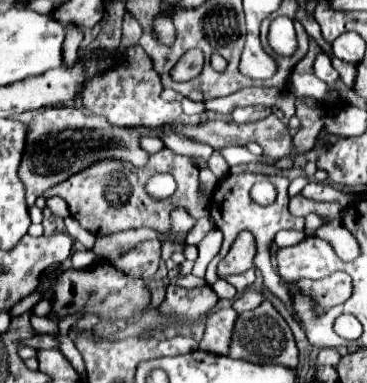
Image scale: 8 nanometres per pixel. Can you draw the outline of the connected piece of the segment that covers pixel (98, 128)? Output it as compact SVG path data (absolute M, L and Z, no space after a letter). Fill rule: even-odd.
M46 109L34 113L28 123L26 147L18 169L18 177L26 187L26 203L34 205L46 189L104 159L118 159L134 167L144 167L150 153L140 147L140 139L142 133L138 133L138 127L118 127L108 123L106 117L90 115L80 109Z

